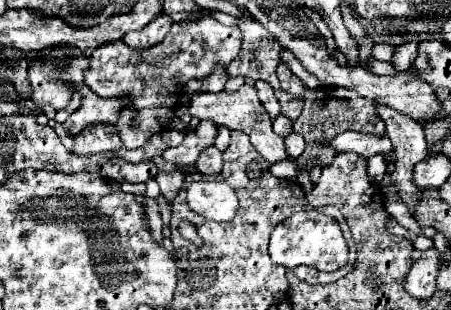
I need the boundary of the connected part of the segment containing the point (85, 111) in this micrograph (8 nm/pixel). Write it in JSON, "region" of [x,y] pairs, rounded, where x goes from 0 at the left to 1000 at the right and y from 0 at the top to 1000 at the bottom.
{"region":[[[184,287],[184,332],[180,345],[140,397],[153,435],[166,435],[188,403],[202,397],[259,397],[268,352],[286,339],[286,319],[228,319],[215,313],[202,287]]]}

